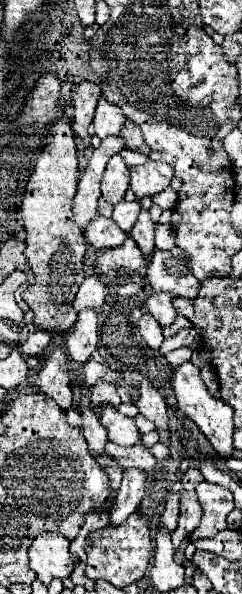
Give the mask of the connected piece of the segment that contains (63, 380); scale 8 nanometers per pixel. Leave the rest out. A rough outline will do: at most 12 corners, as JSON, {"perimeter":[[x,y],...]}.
{"perimeter":[[53,349],[35,375],[39,391],[61,409],[73,401],[67,355]]}

